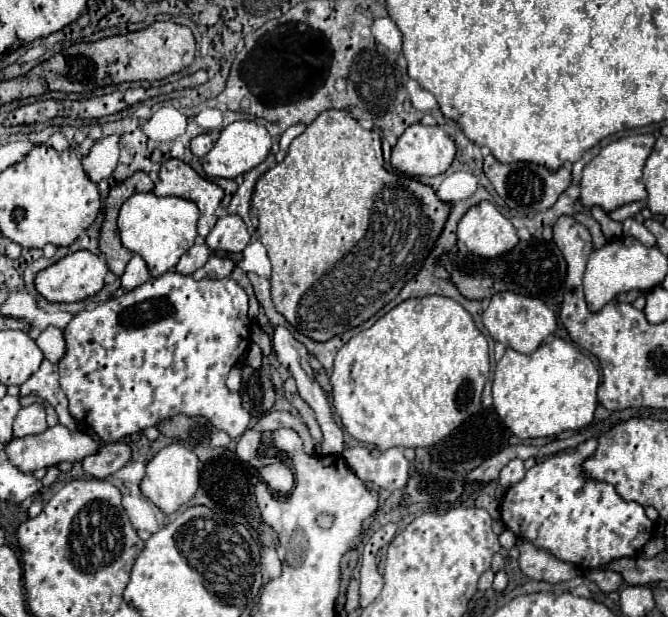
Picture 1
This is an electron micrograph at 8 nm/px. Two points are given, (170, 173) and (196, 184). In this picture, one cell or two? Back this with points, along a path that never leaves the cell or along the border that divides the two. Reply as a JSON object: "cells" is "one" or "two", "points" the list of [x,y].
{"cells":"one","points":[[183,169]]}

